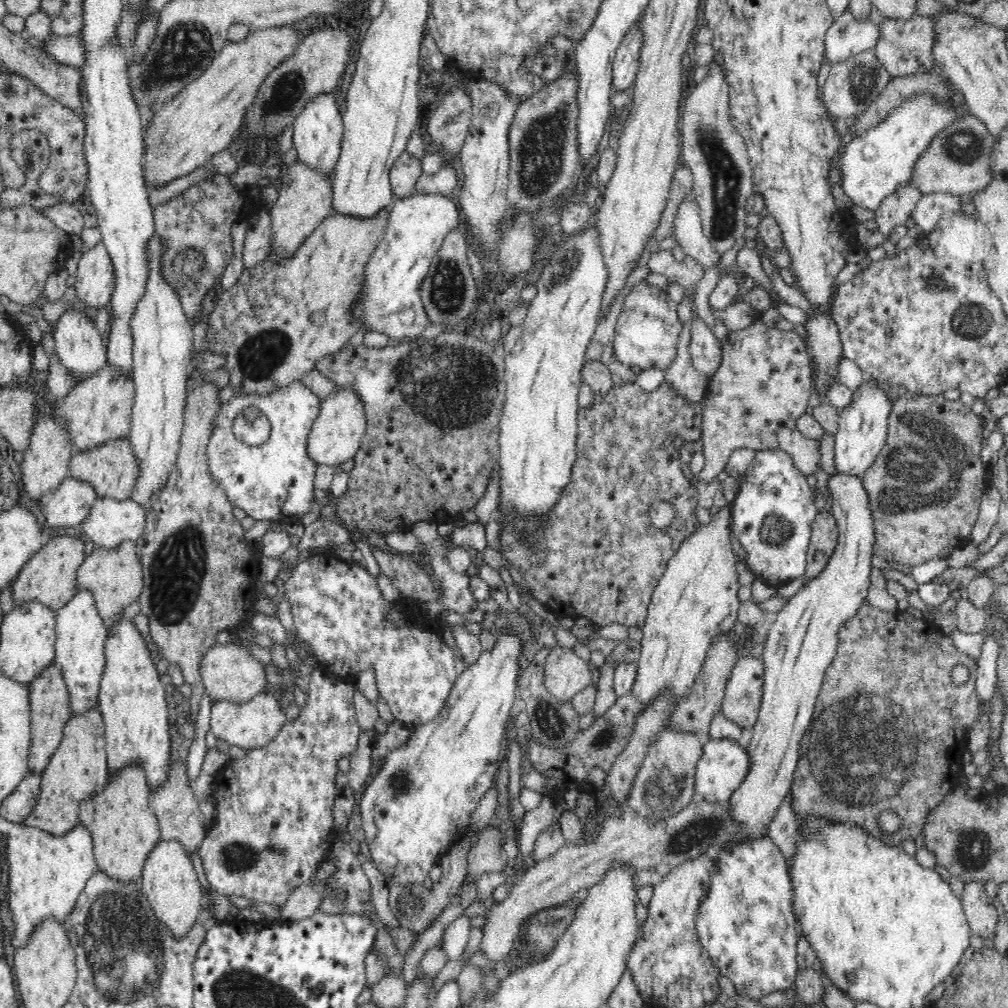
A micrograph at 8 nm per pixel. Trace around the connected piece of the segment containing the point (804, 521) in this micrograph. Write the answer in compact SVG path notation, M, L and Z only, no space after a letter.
M756 451L745 482L740 484L732 502L732 525L743 552L746 551L742 555L746 566L772 587L778 588L804 574L812 521L817 513L814 499L807 478L784 451Z

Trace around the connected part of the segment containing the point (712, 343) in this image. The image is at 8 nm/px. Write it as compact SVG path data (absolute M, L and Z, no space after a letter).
M700 317L692 320L690 324L690 344L688 350L694 368L706 376L716 372L722 360L722 349L712 331Z

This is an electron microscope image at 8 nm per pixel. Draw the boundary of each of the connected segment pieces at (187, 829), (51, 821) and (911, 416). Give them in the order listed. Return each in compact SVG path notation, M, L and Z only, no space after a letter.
M172 760L166 765L165 780L149 793L150 807L158 817L160 836L179 840L187 849L188 856L198 850L207 835L207 823L202 820L202 813L196 801L195 792L186 773L186 762Z
M90 706L80 713L72 713L65 721L56 752L52 753L49 763L41 772L36 804L20 825L36 826L54 834L67 833L79 821L81 801L105 784L109 770L102 713L96 706Z
M907 392L903 396L899 396L898 400L894 402L889 420L888 420L888 437L885 441L884 448L881 449L878 457L869 466L868 470L864 472L862 477L864 488L868 493L868 504L872 511L872 519L875 524L875 544L874 552L886 560L894 562L900 562L900 564L906 564L916 566L922 564L927 560L933 558L943 558L950 554L950 552L958 545L968 541L972 528L975 526L976 519L978 518L979 506L981 497L984 491L987 490L987 486L992 483L991 466L983 465L983 458L981 457L981 449L983 444L983 422L982 418L974 414L971 410L971 406L966 406L956 400L956 402L948 402L946 398L942 398L942 404L940 402L928 402L928 432L926 432L926 412L924 412L924 400L914 400L916 394Z

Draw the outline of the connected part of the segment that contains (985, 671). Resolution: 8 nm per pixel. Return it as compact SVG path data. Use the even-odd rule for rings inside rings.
M986 636L981 647L981 655L978 660L976 660L977 676L975 691L981 702L990 700L992 696L994 696L996 676L998 676L997 658L999 652L998 642L996 642L992 636L990 636L990 638Z

